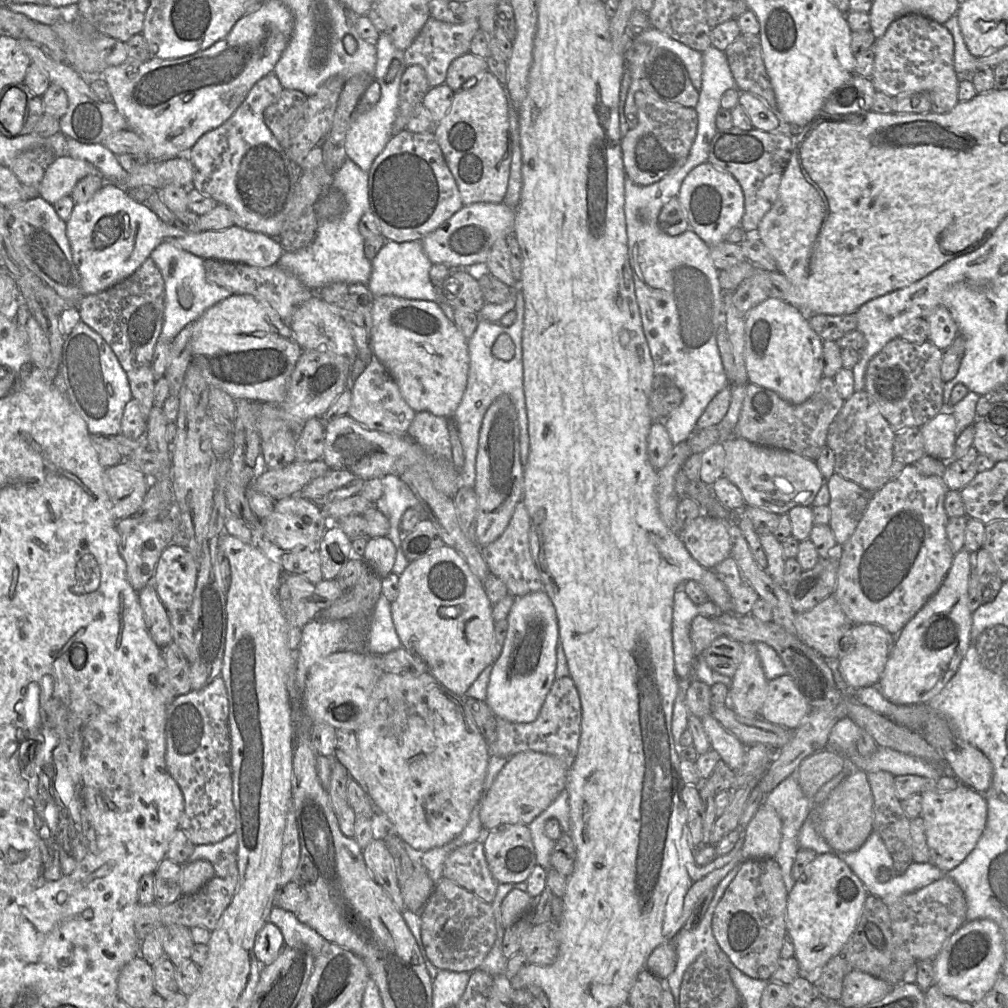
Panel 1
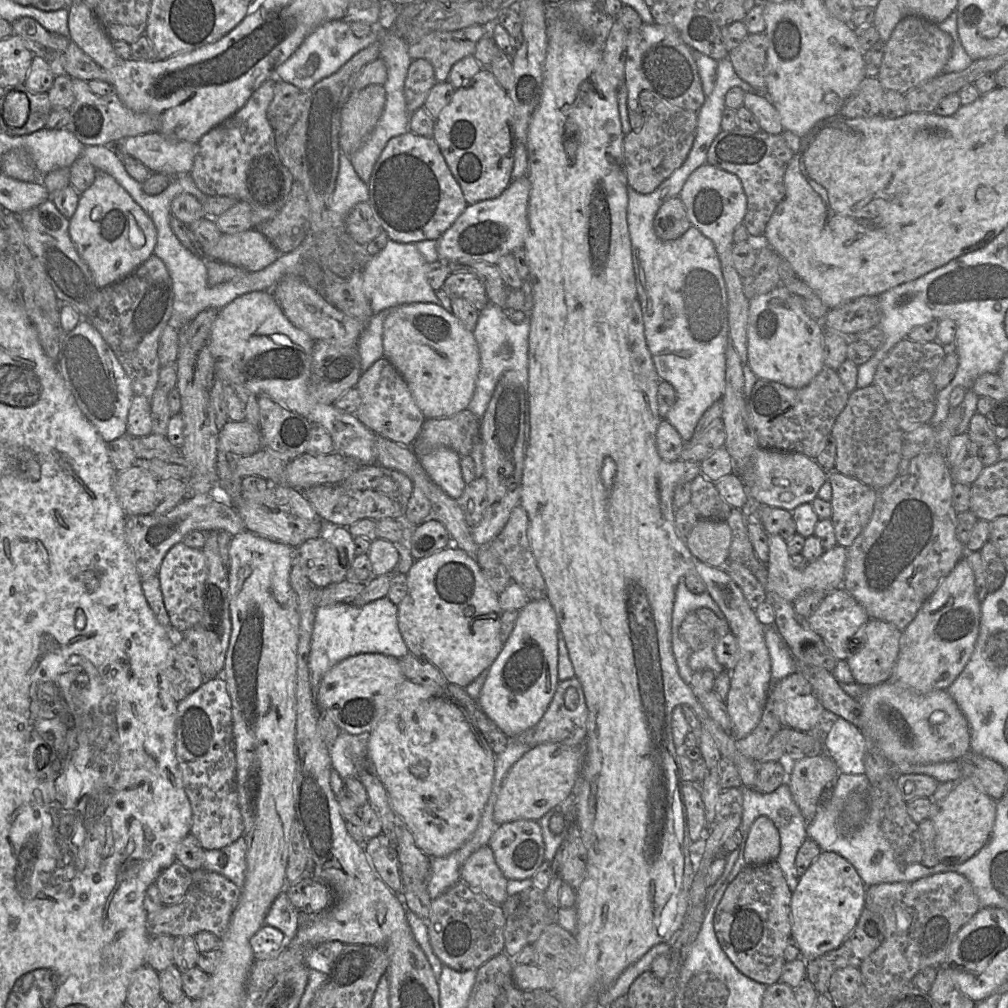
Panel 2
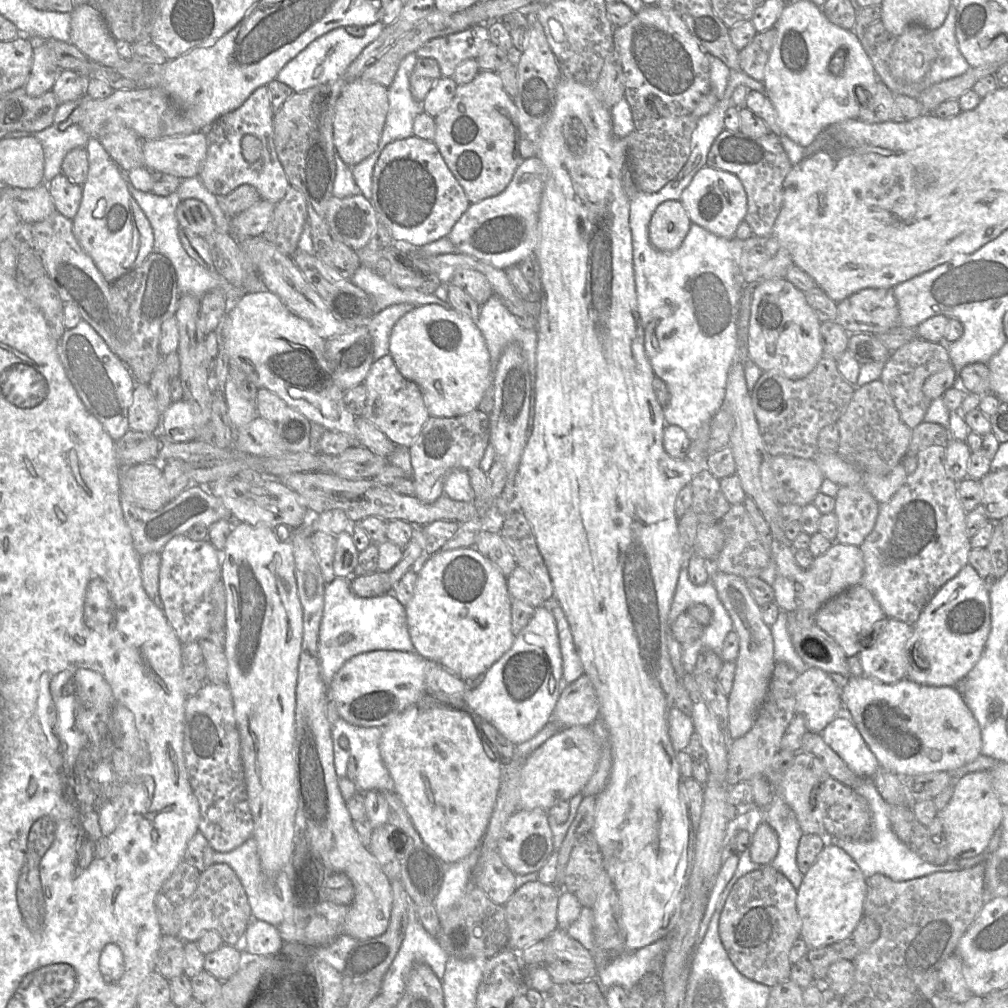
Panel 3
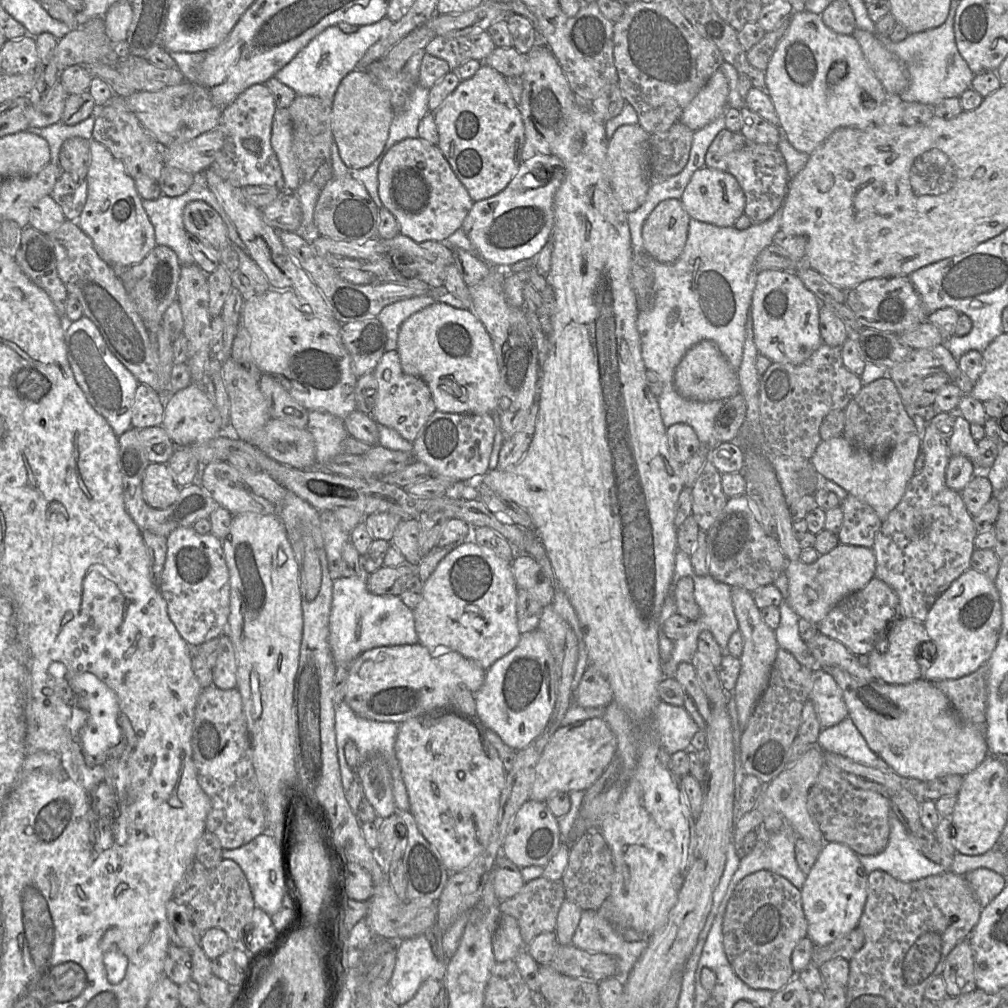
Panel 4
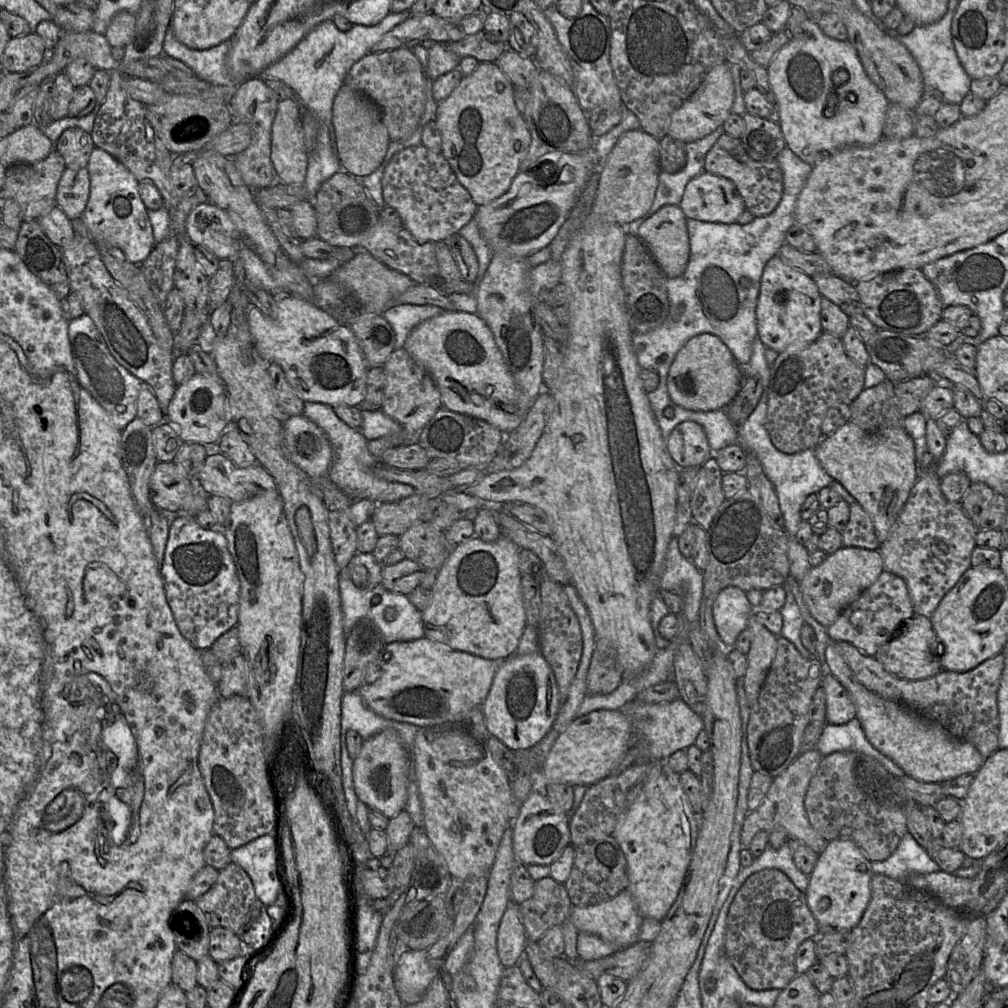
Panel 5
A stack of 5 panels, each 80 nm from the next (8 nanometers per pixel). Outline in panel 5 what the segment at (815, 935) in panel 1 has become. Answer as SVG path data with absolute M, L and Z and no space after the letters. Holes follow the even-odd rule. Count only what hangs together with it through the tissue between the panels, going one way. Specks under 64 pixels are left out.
M851 840L827 842L819 854L805 891L807 905L817 921L820 935L852 930L860 922L871 899L871 861Z

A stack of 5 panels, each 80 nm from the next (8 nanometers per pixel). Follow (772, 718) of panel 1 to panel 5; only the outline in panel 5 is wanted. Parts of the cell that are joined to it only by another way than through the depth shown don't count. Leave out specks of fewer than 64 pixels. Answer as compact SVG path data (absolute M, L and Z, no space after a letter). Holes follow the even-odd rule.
M830 672L824 673L820 687L826 696L826 721L829 724L846 724L856 718L856 707L848 691Z

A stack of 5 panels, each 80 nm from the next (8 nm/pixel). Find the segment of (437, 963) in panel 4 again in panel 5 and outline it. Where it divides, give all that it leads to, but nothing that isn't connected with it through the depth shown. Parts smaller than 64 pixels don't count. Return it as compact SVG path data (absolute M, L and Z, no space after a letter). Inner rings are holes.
M409 949L402 954L394 969L394 982L399 980L408 985L409 990L426 990L438 976L440 972L428 962L426 950Z

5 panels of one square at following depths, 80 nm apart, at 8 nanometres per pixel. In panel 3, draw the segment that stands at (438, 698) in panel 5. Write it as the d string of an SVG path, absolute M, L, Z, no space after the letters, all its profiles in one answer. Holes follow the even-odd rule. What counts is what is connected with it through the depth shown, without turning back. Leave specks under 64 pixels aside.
M375 650L358 654L347 660L327 685L328 701L333 701L339 717L352 725L383 728L426 694L428 661L415 651Z

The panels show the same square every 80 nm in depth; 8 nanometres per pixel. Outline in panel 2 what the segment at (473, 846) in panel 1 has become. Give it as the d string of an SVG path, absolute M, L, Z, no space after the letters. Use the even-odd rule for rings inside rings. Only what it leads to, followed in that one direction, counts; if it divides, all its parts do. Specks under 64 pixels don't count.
M489 846L480 847L466 859L460 869L460 881L482 893L494 904L502 905L508 897L508 880L496 864L493 851Z

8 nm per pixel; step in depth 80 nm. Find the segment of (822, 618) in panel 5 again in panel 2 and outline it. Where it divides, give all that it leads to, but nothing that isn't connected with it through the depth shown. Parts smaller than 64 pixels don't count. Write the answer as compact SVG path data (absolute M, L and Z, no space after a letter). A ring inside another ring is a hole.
M769 535L769 558L767 566L766 591L775 592L778 596L793 603L793 601L810 590L831 592L842 586L846 562L846 548L840 545L825 551L818 559L808 563L803 569L796 569L790 562L790 554L786 541L779 535Z

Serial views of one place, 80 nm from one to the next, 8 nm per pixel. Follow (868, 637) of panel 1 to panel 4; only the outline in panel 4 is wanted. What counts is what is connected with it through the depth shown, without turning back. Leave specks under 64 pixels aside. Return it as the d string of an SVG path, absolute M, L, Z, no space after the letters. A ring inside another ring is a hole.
M914 618L889 621L874 649L867 655L867 666L875 678L888 684L907 684L918 680L922 676L922 670L917 660L917 651L922 643L929 641L923 622Z

